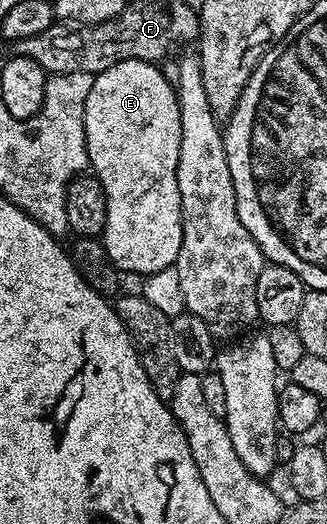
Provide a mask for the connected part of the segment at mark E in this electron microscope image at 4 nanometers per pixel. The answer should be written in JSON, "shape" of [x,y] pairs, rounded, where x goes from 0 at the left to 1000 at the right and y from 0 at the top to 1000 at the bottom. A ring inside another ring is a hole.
{"shape":[[[431,113],[336,124],[336,132],[284,149],[257,202],[257,279],[269,284],[269,319],[324,368],[330,487],[370,519],[407,517],[422,529],[529,508],[560,456],[560,406],[538,336],[557,239],[535,164],[483,130],[477,120]]]}

